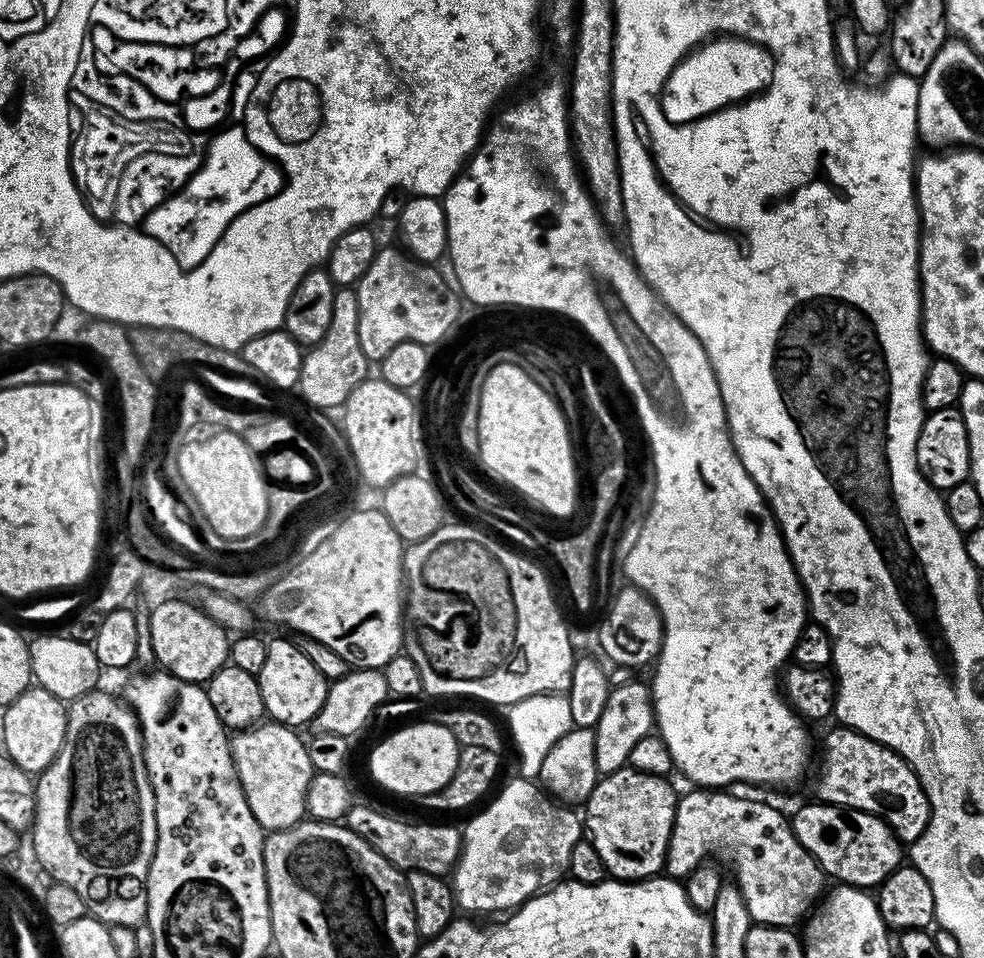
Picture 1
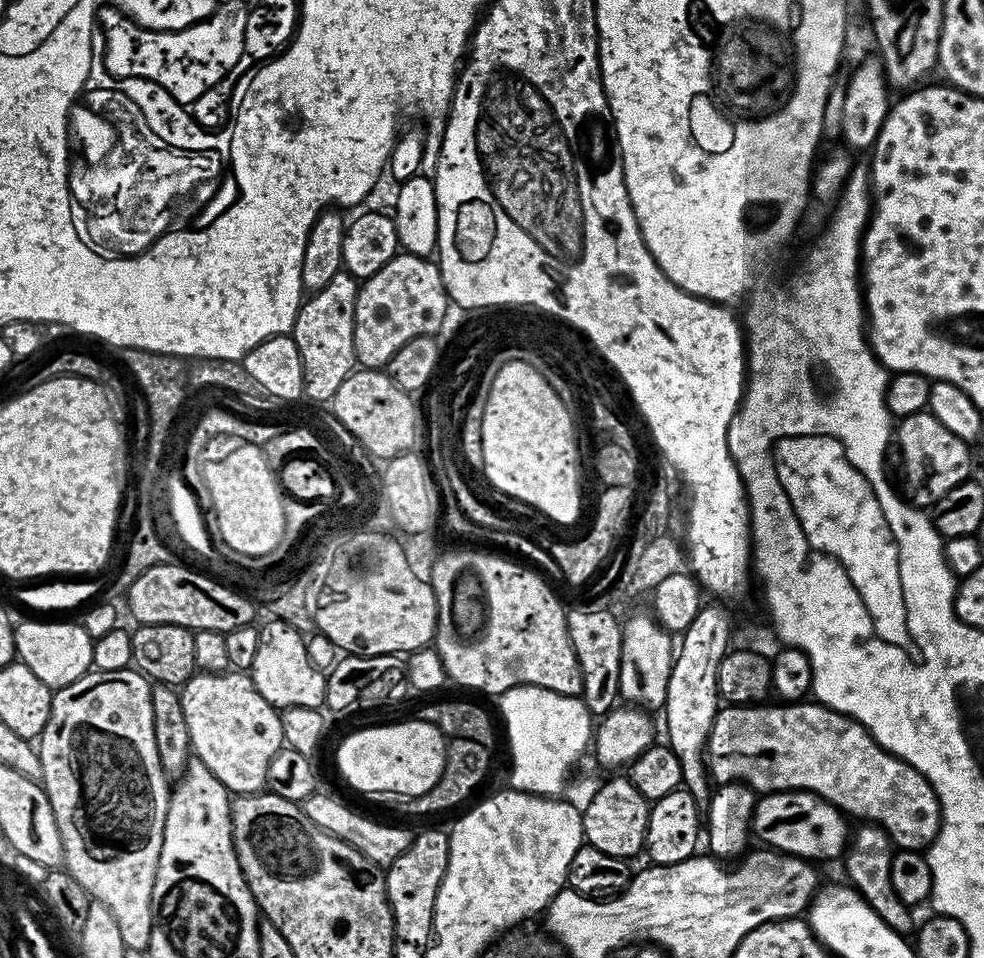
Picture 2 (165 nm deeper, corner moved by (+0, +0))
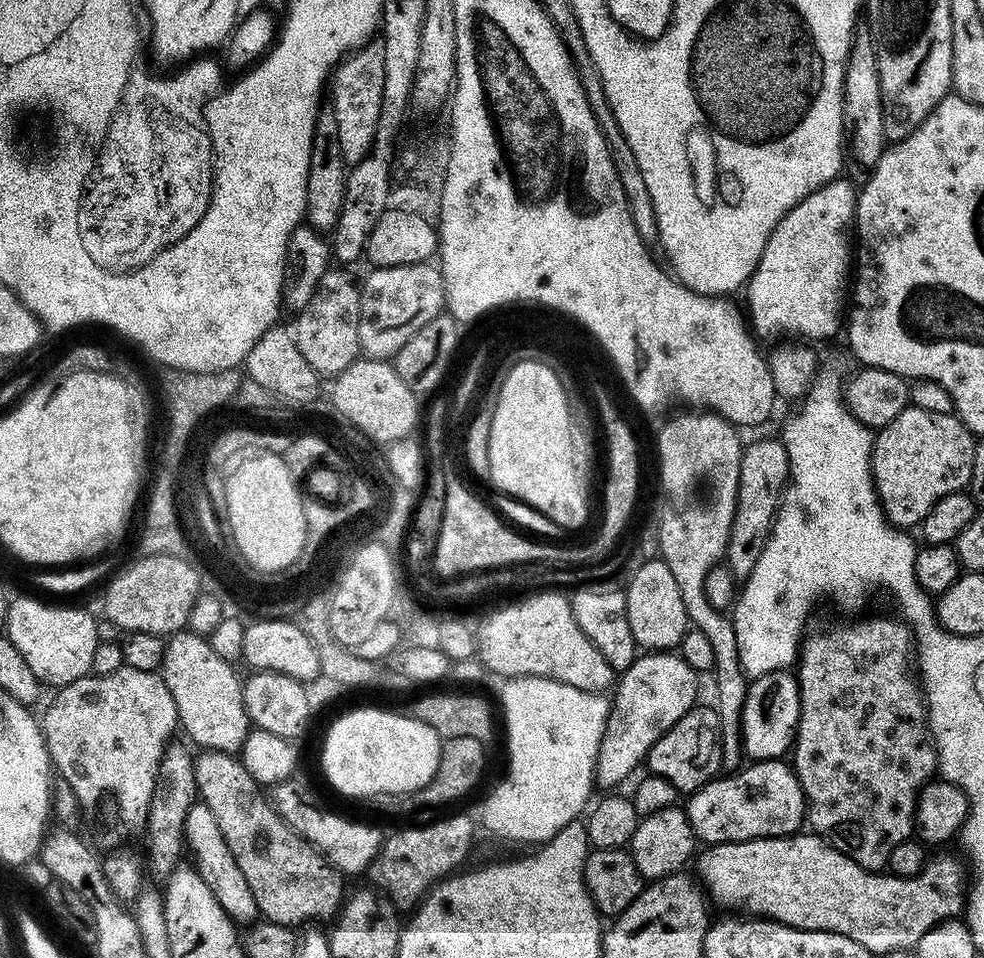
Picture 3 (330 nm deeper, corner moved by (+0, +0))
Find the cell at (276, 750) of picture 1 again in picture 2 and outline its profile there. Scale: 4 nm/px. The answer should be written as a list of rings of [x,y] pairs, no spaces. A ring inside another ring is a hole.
[[[240,670],[200,672],[184,683],[179,694],[195,759],[204,763],[233,795],[261,791],[269,762],[286,741],[281,713],[258,692],[251,675]]]

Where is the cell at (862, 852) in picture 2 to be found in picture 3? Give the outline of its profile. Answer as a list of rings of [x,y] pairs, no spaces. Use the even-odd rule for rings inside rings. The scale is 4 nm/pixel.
[[[868,616],[865,620],[852,620],[849,624],[814,625],[813,623],[810,628],[813,636],[808,634],[803,637],[799,647],[798,667],[794,672],[801,692],[801,714],[794,747],[790,752],[790,757],[792,756],[790,764],[802,786],[807,827],[812,827],[809,829],[815,835],[833,848],[840,849],[867,872],[878,873],[883,873],[887,869],[890,850],[894,850],[894,846],[906,842],[913,835],[916,797],[920,789],[938,772],[936,746],[928,730],[928,709],[916,669],[916,642],[912,629],[904,623],[903,619],[893,616]]]

